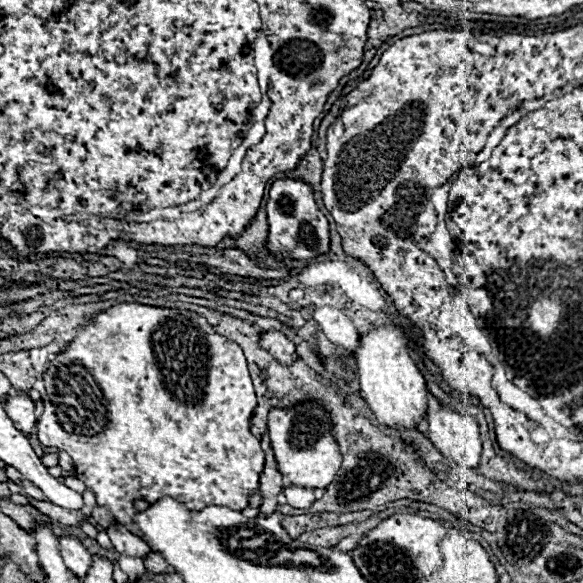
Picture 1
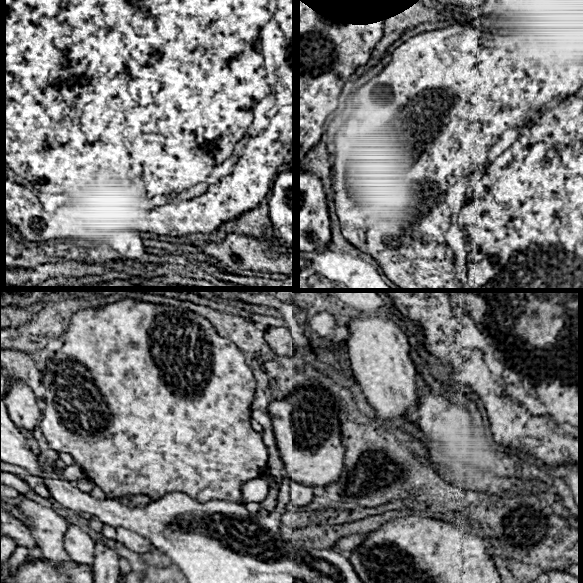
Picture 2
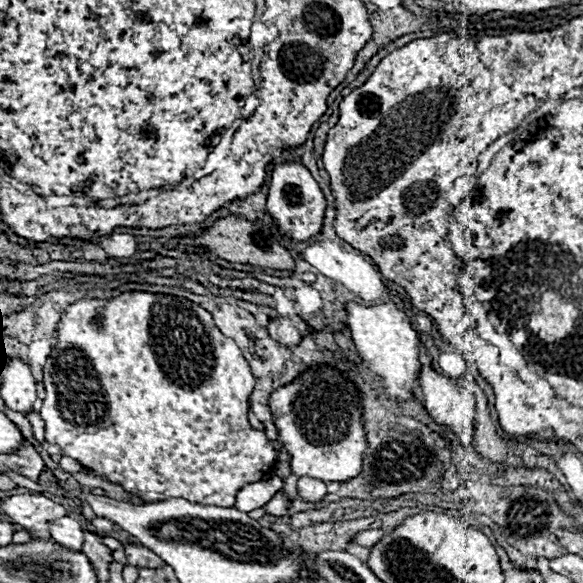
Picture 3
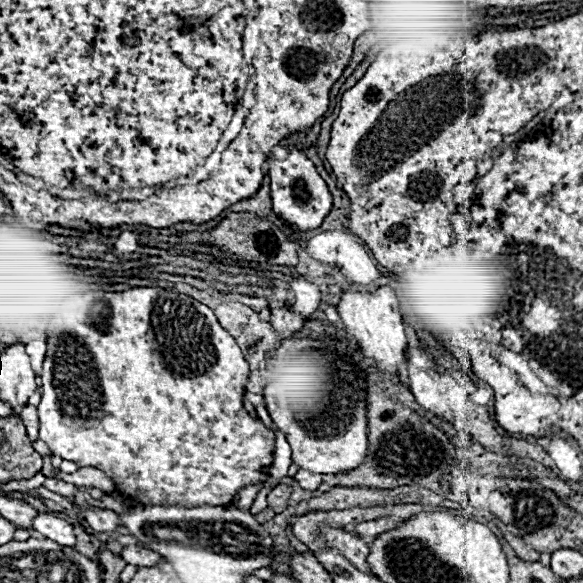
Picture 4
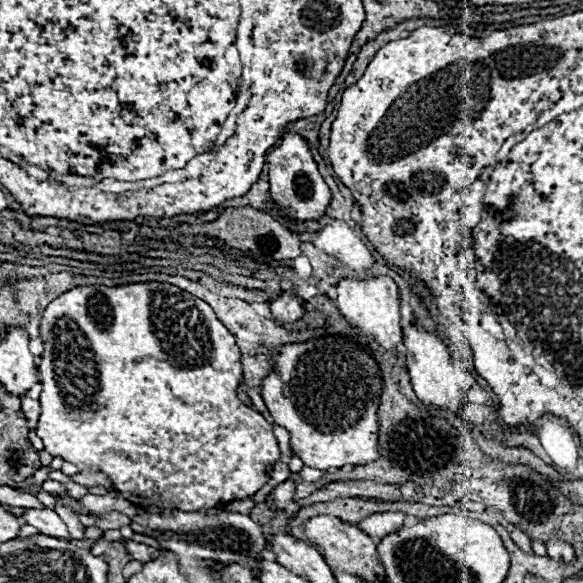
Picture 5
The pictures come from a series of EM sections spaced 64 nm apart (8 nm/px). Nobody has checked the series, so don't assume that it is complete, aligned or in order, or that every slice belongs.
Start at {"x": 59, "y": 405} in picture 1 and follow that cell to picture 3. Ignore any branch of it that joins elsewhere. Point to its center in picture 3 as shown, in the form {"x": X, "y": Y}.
{"x": 144, "y": 391}

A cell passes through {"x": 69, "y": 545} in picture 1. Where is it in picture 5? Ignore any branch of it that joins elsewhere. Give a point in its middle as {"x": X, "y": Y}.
{"x": 45, "y": 519}

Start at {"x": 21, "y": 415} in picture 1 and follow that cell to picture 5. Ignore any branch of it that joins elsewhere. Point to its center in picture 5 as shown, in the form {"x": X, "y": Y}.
{"x": 13, "y": 365}

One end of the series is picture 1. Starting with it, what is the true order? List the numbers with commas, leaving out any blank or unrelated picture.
1, 2, 3, 4, 5

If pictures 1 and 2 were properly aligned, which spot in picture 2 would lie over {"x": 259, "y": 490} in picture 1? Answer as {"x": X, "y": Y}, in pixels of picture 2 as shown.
{"x": 259, "y": 487}

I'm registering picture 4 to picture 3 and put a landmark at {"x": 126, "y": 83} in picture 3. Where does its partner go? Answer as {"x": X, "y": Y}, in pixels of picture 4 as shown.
{"x": 124, "y": 86}

